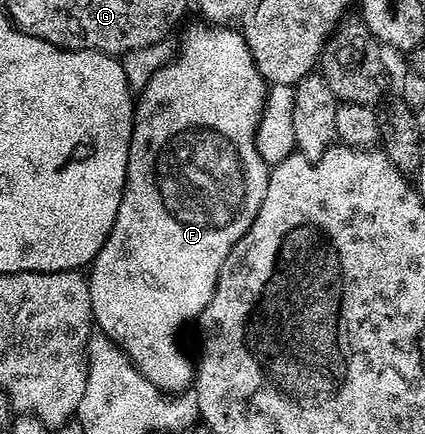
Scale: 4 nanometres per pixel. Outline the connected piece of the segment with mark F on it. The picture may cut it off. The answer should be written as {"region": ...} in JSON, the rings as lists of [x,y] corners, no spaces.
{"region":[[[204,26],[189,32],[176,49],[169,63],[158,68],[145,87],[140,89],[133,110],[133,129],[131,130],[131,146],[127,154],[127,178],[123,198],[119,202],[119,214],[115,216],[115,226],[111,226],[111,234],[107,242],[103,242],[103,250],[93,259],[87,272],[89,293],[91,294],[91,310],[96,327],[105,332],[127,354],[130,362],[137,367],[148,380],[166,394],[186,391],[194,383],[195,368],[187,357],[181,353],[177,345],[177,331],[185,323],[196,321],[217,289],[217,279],[221,273],[227,254],[247,234],[251,222],[255,222],[255,214],[259,214],[259,206],[263,206],[263,194],[267,192],[270,165],[263,162],[257,149],[257,123],[261,121],[261,111],[265,108],[267,82],[253,65],[251,52],[245,39],[233,26]]]}

